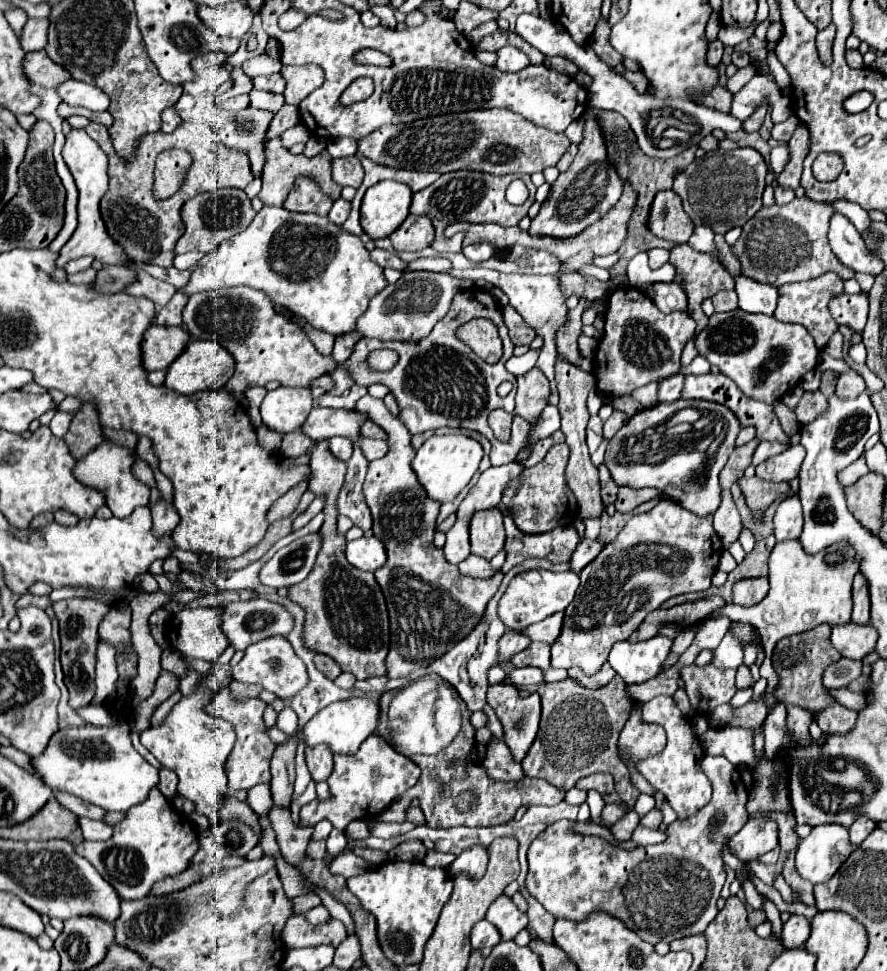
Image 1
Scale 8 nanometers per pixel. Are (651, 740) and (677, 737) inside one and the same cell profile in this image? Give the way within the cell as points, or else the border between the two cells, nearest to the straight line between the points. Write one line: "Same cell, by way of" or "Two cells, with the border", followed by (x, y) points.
Two cells, with the border (643, 703), (643, 721), (659, 724), (665, 730), (667, 736), (667, 744), (666, 747), (663, 747), (661, 754), (638, 762), (638, 770), (647, 780)

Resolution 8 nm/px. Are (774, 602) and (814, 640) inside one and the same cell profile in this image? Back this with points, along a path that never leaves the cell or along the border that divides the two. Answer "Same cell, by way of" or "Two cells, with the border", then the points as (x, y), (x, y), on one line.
Two cells, with the border (772, 655), (774, 648), (782, 638), (789, 638), (794, 634), (810, 631), (820, 624), (829, 624), (831, 627)

